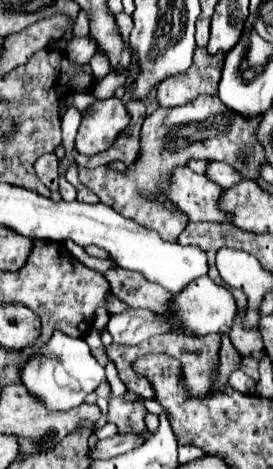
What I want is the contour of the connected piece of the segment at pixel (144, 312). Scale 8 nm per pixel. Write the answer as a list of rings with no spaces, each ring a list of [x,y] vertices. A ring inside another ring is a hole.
[[[126,309],[124,313],[112,315],[106,329],[114,337],[114,343],[120,345],[138,345],[154,335],[172,331],[162,317],[148,309]]]

